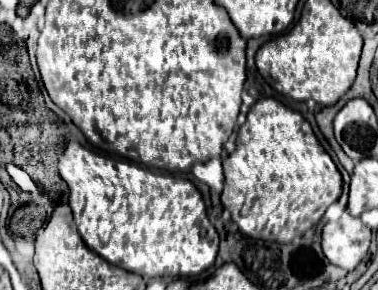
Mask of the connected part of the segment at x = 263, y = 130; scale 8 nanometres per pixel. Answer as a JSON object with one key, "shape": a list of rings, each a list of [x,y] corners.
{"shape":[[[260,98],[251,106],[245,124],[237,132],[235,144],[237,150],[223,162],[225,182],[221,204],[231,212],[239,232],[249,238],[279,244],[290,243],[293,238],[303,236],[303,232],[313,228],[325,214],[327,206],[333,204],[341,194],[341,174],[331,156],[315,138],[311,124],[299,112],[289,110],[275,98]]]}

